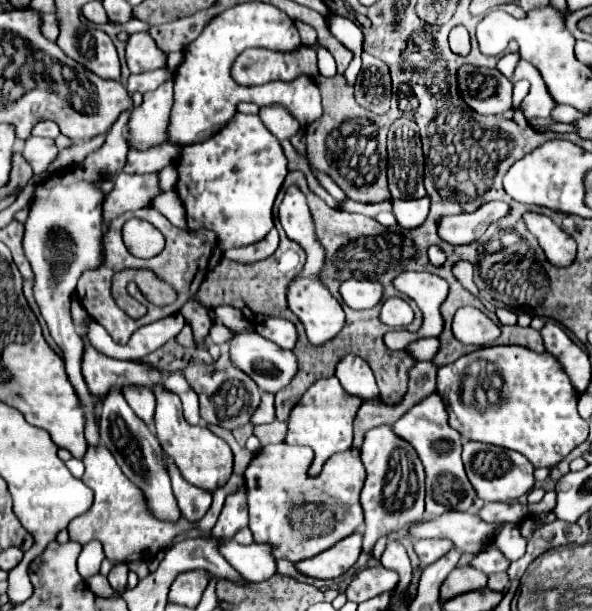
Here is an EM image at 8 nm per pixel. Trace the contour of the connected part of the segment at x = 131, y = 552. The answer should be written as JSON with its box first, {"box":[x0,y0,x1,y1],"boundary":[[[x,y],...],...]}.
{"box":[68,446,242,562],"boundary":[[[90,446],[82,458],[84,466],[86,466],[86,472],[82,476],[84,484],[88,488],[92,488],[94,492],[94,504],[88,512],[84,512],[82,516],[74,518],[70,524],[68,524],[68,532],[70,532],[70,540],[76,540],[80,544],[86,544],[90,540],[98,540],[102,546],[104,546],[104,554],[108,560],[116,560],[116,562],[134,562],[134,560],[152,560],[152,556],[158,554],[158,550],[162,550],[178,532],[182,530],[188,530],[188,528],[200,528],[200,530],[206,530],[210,532],[212,526],[216,524],[218,516],[220,516],[220,510],[224,506],[224,500],[228,494],[236,492],[236,488],[240,488],[240,480],[242,476],[238,474],[232,474],[232,478],[228,480],[228,484],[224,488],[216,488],[212,492],[212,506],[208,510],[208,514],[196,522],[196,524],[190,524],[186,522],[184,518],[180,518],[176,524],[172,522],[160,522],[160,520],[154,520],[146,508],[146,502],[144,502],[144,496],[140,492],[138,486],[134,486],[124,474],[122,470],[118,468],[114,456],[110,454],[108,448],[104,446]]]}

